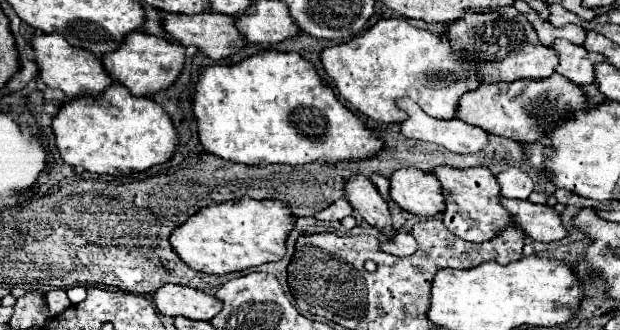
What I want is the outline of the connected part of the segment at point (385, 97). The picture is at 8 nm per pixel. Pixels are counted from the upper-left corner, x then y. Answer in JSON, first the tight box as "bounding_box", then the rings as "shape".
{"bounding_box":[320,18,480,124],"shape":[[[404,18],[378,20],[370,30],[350,42],[326,48],[320,60],[348,104],[352,104],[360,114],[386,124],[406,120],[406,112],[396,104],[402,96],[412,98],[434,118],[452,120],[456,118],[462,94],[480,86],[478,72],[472,62],[468,58],[456,58],[444,36],[414,28]]]}

